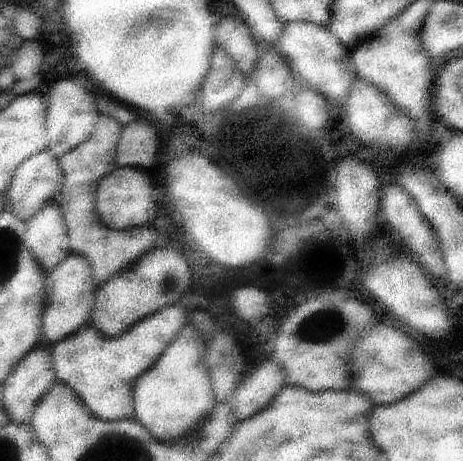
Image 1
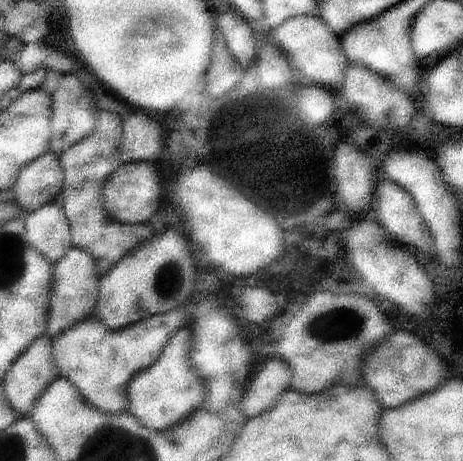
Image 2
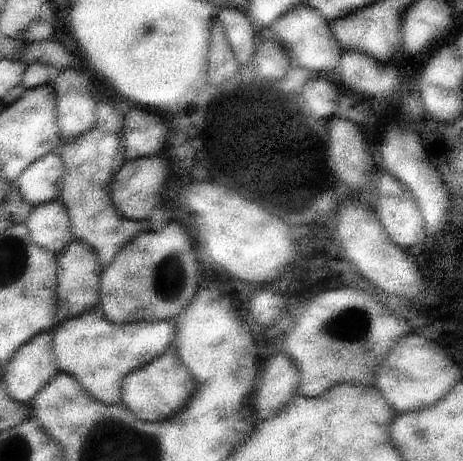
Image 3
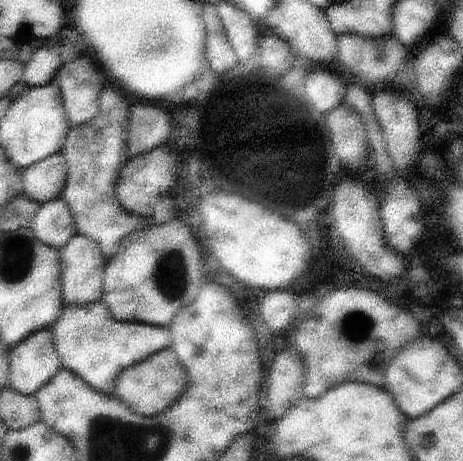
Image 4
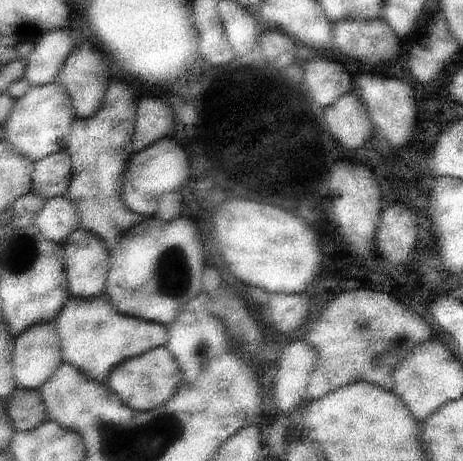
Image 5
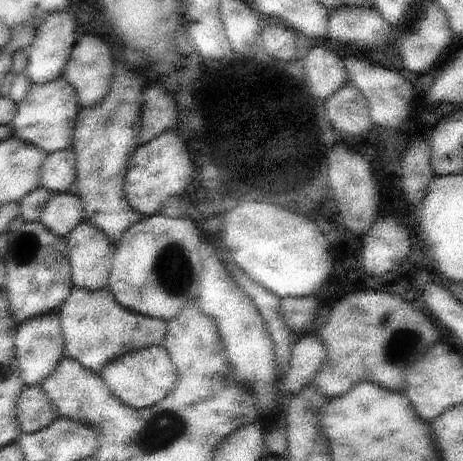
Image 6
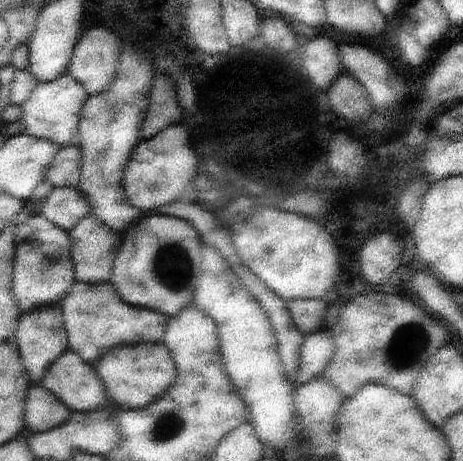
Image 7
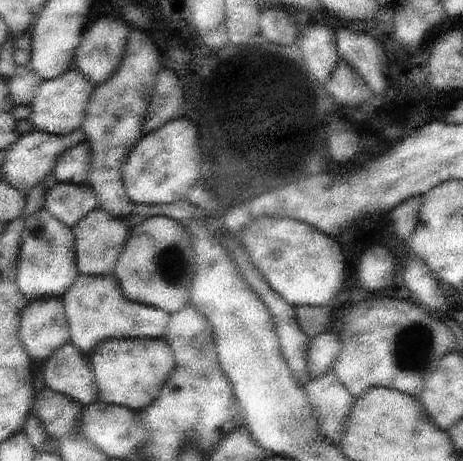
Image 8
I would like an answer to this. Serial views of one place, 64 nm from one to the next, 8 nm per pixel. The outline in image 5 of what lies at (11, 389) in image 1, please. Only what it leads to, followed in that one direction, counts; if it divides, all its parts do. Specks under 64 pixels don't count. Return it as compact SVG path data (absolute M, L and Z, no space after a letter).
M39 322L19 334L15 342L15 384L25 390L41 390L45 382L51 382L63 366L63 350L59 340L57 322Z

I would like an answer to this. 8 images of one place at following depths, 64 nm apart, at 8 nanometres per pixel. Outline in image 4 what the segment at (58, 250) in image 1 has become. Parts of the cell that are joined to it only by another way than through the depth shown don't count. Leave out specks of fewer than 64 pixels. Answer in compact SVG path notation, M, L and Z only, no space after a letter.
M65 198L47 202L31 222L37 238L53 248L63 250L77 236L77 218Z

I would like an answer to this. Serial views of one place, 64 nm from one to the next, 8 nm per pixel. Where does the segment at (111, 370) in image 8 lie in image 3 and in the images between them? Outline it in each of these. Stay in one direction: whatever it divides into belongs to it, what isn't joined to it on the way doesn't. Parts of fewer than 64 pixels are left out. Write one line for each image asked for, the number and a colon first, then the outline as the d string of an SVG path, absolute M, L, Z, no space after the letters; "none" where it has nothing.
3: M171 344L171 346L167 346L167 352L161 354L159 358L155 358L151 364L127 374L127 378L123 380L121 404L141 422L147 422L147 420L161 422L161 418L171 416L173 410L179 410L189 400L191 392L195 394L193 388L195 388L195 378L181 364L175 344Z
4: M163 348L157 354L151 354L147 360L141 360L135 366L129 366L123 372L119 372L115 380L115 396L123 400L135 414L151 418L167 410L173 402L177 402L181 398L179 394L185 384L187 384L187 372L183 364L177 362L177 354L171 348Z
5: M159 346L155 350L149 350L147 354L123 360L121 366L115 366L115 370L109 376L109 388L133 412L151 412L157 406L167 404L179 392L181 386L183 386L183 374L179 372L179 364L175 356L165 346Z
6: M145 346L121 354L101 370L101 376L115 398L133 410L147 410L151 406L157 406L159 402L163 402L163 398L171 396L171 392L179 384L179 370L175 368L171 354L161 346Z
7: M133 344L133 346L115 346L103 354L101 362L97 362L99 378L103 380L111 406L127 408L127 410L143 410L163 398L163 394L175 386L179 372L171 352L163 344Z

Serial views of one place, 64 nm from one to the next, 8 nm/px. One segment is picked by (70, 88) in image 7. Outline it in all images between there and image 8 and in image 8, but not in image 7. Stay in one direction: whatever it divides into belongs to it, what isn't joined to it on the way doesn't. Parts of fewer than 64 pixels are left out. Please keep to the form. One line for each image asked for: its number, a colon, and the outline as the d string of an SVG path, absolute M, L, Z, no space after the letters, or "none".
8: M75 68L65 72L57 80L43 82L35 100L29 104L29 108L31 108L29 122L33 124L35 132L45 132L45 134L55 134L55 136L69 136L71 132L83 130L91 94L95 94L95 90L97 90L97 86Z

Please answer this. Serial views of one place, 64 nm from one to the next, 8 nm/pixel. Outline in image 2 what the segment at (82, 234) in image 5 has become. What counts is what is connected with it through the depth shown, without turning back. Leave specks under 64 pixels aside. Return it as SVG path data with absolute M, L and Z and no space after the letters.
M71 248L65 258L55 266L53 282L51 282L51 314L47 322L47 336L57 340L75 324L93 318L99 310L99 292L101 292L101 274L97 268L97 260L91 252L81 248Z

